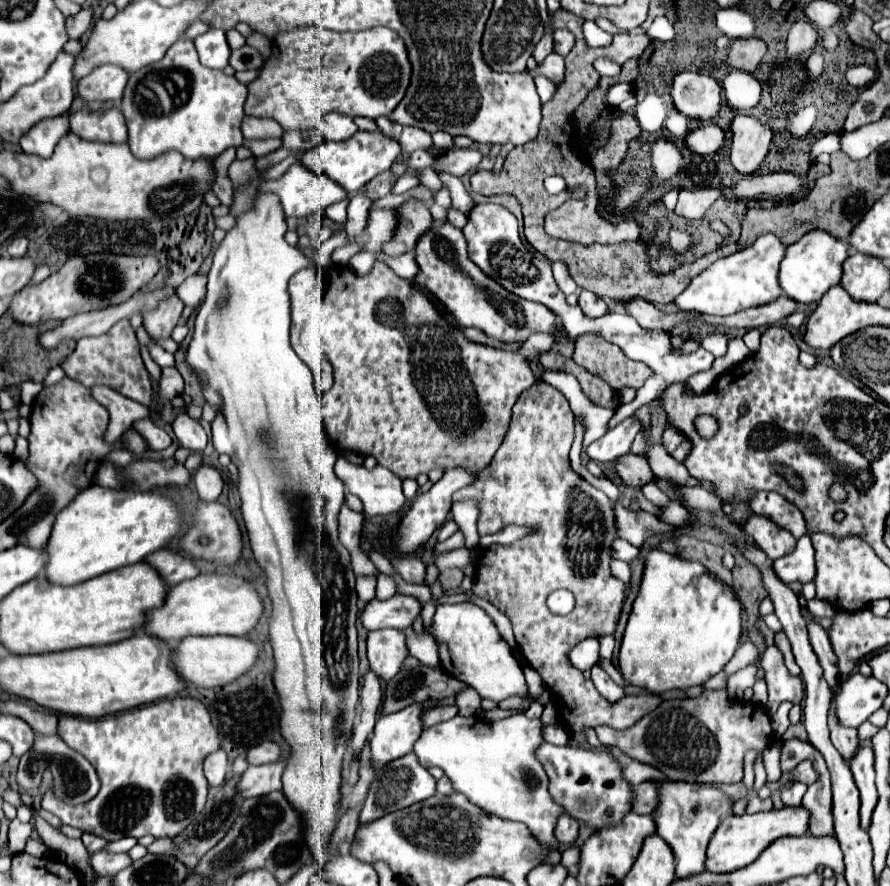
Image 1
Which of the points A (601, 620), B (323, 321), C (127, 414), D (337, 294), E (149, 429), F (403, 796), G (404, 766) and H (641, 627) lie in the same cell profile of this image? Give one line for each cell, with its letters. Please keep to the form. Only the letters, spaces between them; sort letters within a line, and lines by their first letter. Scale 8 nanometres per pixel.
A
B D
C
E
F G
H

